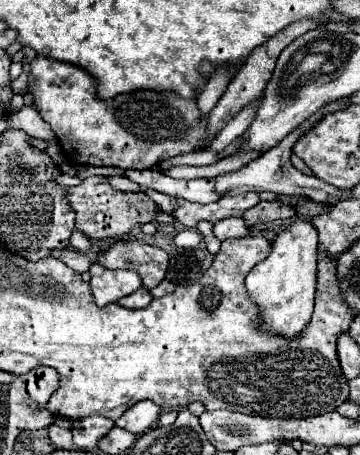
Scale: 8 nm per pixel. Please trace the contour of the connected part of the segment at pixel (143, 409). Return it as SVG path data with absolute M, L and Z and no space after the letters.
M140 401L130 409L126 409L124 415L116 421L116 425L140 435L146 429L150 429L152 423L158 421L158 417L160 417L160 407L154 401Z

